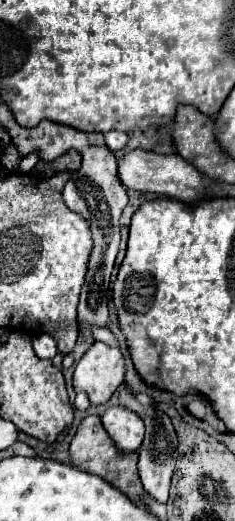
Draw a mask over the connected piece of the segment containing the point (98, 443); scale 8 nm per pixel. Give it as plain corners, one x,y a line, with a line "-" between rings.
86,416
82,420
82,424
78,426
78,432
70,444
70,456
72,456
72,464
78,466
80,470
84,472
90,472
90,474
96,474
104,480
108,480
110,484
114,484
120,492
124,492
128,498
136,498
140,500
146,492
140,484
140,478
138,478
138,472
136,472
136,460
138,460
138,454
122,454
116,450
114,442
110,440
110,436
106,434
102,422
100,422
100,416

